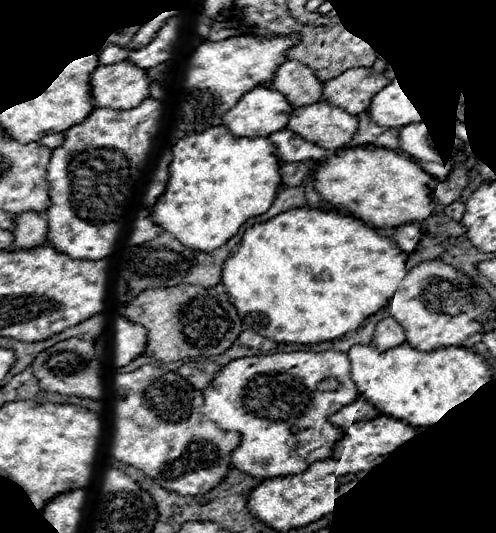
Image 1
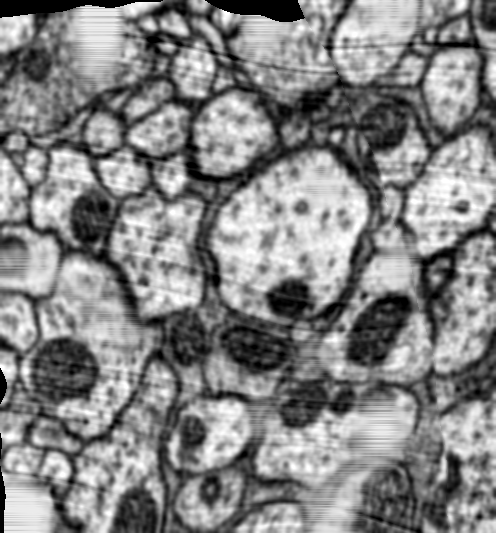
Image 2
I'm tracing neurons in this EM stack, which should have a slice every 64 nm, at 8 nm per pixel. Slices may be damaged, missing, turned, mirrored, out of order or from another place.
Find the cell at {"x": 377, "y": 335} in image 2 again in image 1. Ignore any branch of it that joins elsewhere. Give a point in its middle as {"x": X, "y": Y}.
{"x": 271, "y": 398}

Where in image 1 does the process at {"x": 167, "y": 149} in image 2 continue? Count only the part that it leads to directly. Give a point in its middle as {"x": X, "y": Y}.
{"x": 331, "y": 129}

